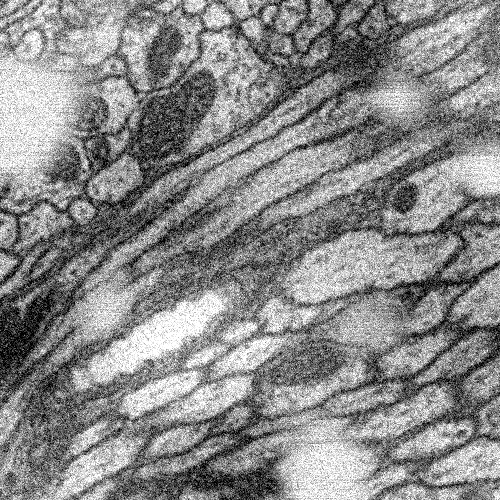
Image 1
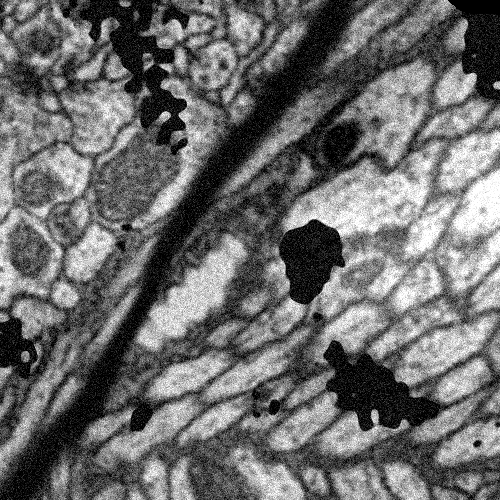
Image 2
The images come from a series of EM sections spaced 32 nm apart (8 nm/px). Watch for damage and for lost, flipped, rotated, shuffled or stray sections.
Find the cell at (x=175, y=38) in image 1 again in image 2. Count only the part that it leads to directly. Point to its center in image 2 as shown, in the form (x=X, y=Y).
(x=97, y=108)

